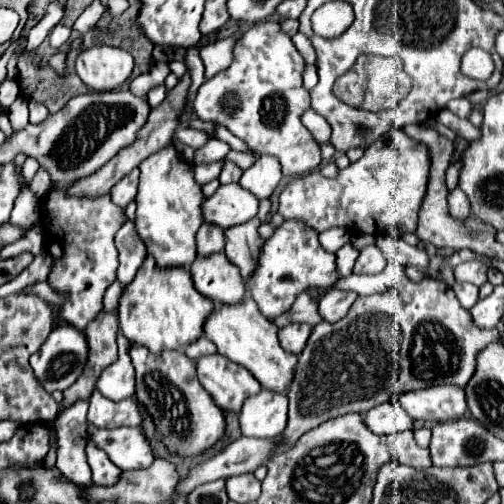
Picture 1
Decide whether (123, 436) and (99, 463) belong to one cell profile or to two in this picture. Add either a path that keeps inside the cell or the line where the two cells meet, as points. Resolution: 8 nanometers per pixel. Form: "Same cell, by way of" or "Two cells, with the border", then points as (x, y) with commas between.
Two cells, with the border (88, 437), (95, 443), (95, 446), (98, 446), (98, 449), (103, 449), (110, 458), (110, 461), (123, 472)

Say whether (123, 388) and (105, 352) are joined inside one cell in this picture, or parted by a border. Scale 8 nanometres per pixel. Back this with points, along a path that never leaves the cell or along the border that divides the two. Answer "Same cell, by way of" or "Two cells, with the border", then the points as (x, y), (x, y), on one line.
Two cells, with the border (95, 391), (95, 382), (98, 380), (99, 374), (107, 366), (112, 365), (119, 357), (117, 344), (119, 332)

